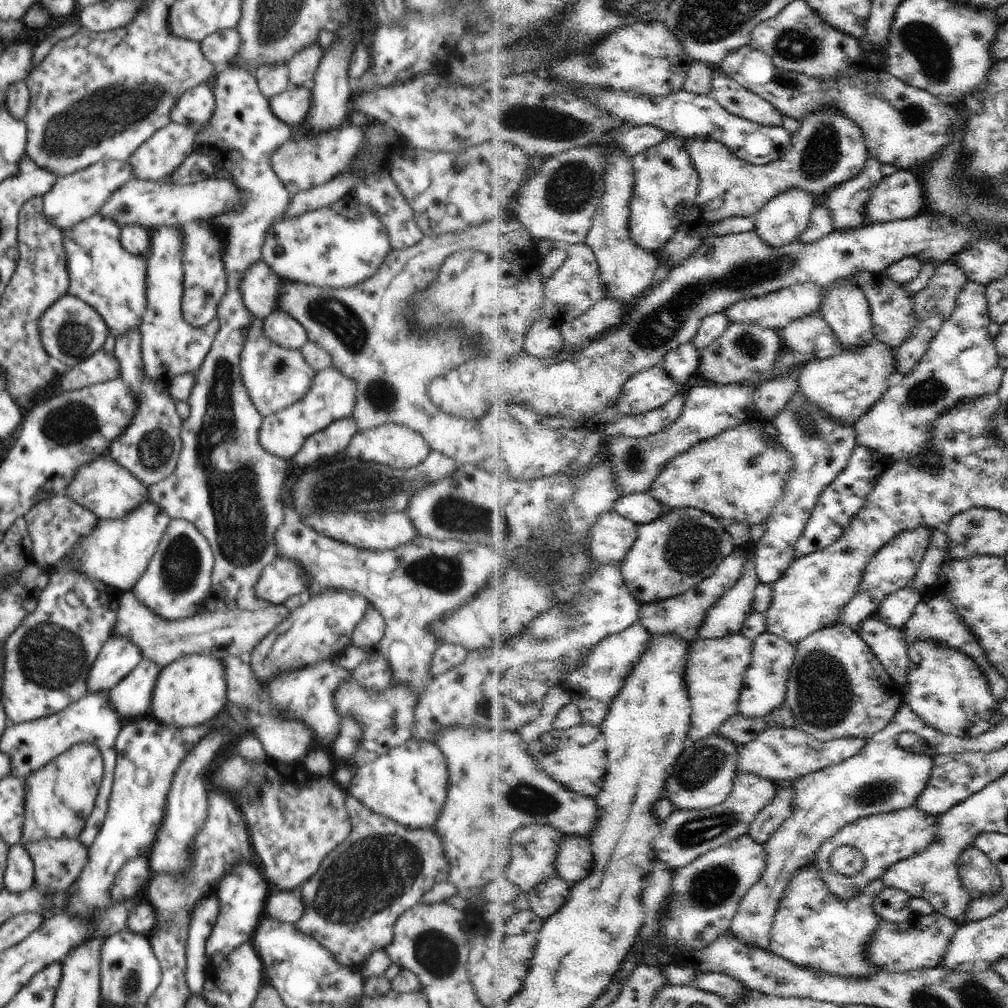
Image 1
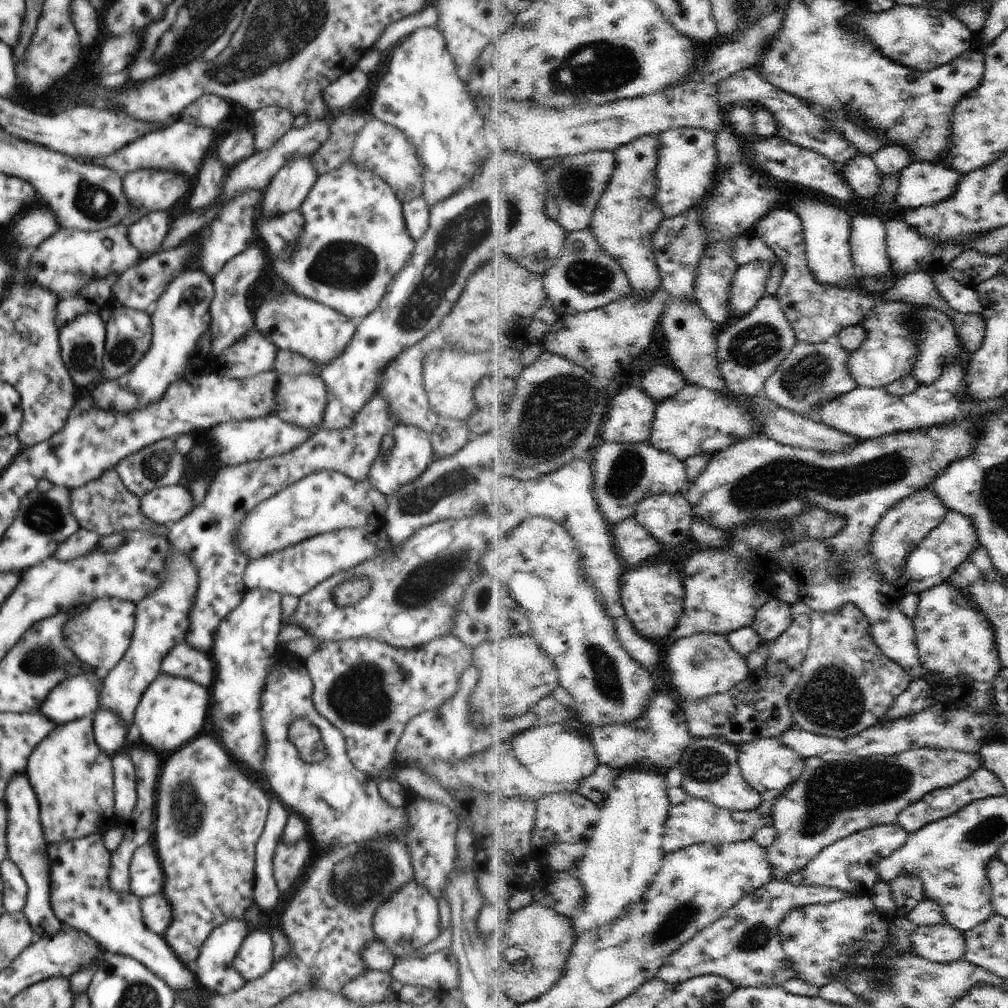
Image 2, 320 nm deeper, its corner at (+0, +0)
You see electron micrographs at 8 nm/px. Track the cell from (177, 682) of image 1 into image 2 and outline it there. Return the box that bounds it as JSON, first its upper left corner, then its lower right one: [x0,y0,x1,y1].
[133,672,211,753]

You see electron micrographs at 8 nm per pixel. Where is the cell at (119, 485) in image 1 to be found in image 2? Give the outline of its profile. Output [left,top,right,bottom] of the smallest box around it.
[140,484,193,529]

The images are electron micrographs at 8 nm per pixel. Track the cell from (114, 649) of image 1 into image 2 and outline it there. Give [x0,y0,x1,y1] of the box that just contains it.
[39,672,102,725]

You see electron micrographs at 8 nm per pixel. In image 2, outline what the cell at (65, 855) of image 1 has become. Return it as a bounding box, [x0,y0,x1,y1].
[3,773,64,938]

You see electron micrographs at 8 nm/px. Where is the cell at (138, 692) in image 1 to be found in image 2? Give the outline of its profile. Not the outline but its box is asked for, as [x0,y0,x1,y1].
[93,711,128,755]

